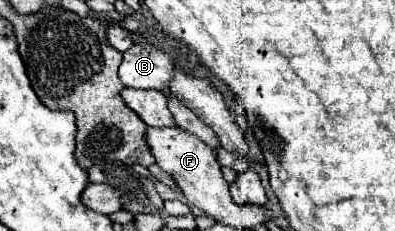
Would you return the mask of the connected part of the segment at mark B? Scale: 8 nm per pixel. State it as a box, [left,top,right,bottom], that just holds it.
[118,44,172,90]

